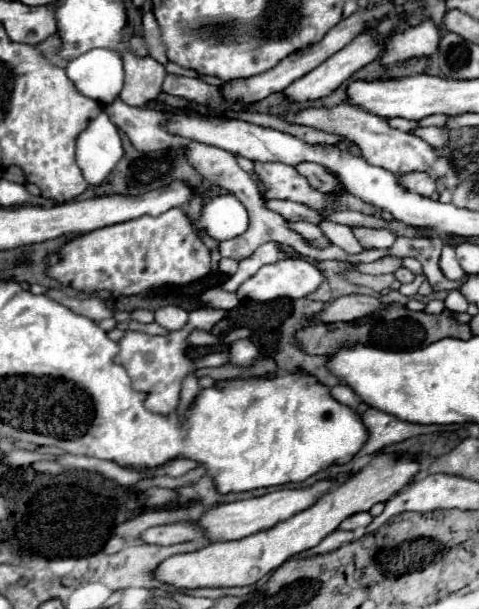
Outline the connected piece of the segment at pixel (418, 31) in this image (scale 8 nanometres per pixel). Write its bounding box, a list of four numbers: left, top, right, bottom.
[384,20,442,64]

